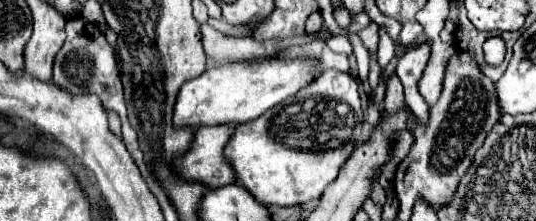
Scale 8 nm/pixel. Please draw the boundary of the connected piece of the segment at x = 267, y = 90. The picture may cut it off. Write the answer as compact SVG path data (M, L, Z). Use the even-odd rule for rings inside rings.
M273 57L261 63L231 63L221 67L209 67L201 77L191 79L179 91L173 125L175 127L199 127L221 123L245 123L257 119L267 109L279 105L287 97L297 95L303 87L311 85L323 73L323 65L317 57Z

